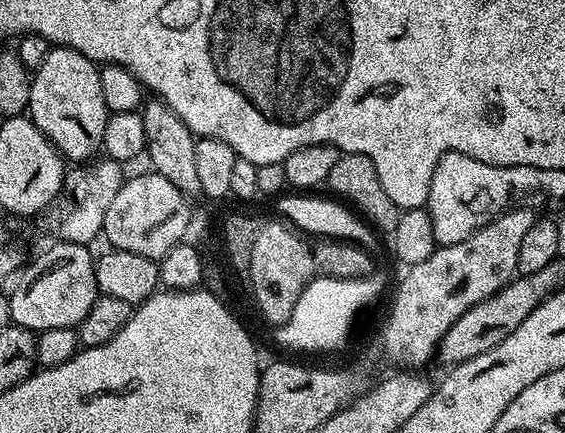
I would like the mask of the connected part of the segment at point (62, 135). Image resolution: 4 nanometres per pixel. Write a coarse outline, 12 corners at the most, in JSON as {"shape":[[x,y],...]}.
{"shape":[[53,46],[27,114],[65,160],[91,160],[110,114],[100,67]]}

